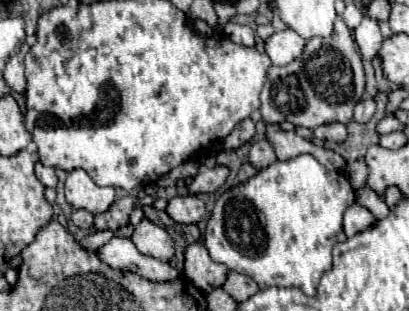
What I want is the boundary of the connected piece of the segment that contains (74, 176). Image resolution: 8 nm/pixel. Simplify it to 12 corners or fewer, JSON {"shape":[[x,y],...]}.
{"shape":[[84,169],[66,179],[66,201],[98,215],[114,203],[114,187],[96,185]]}

